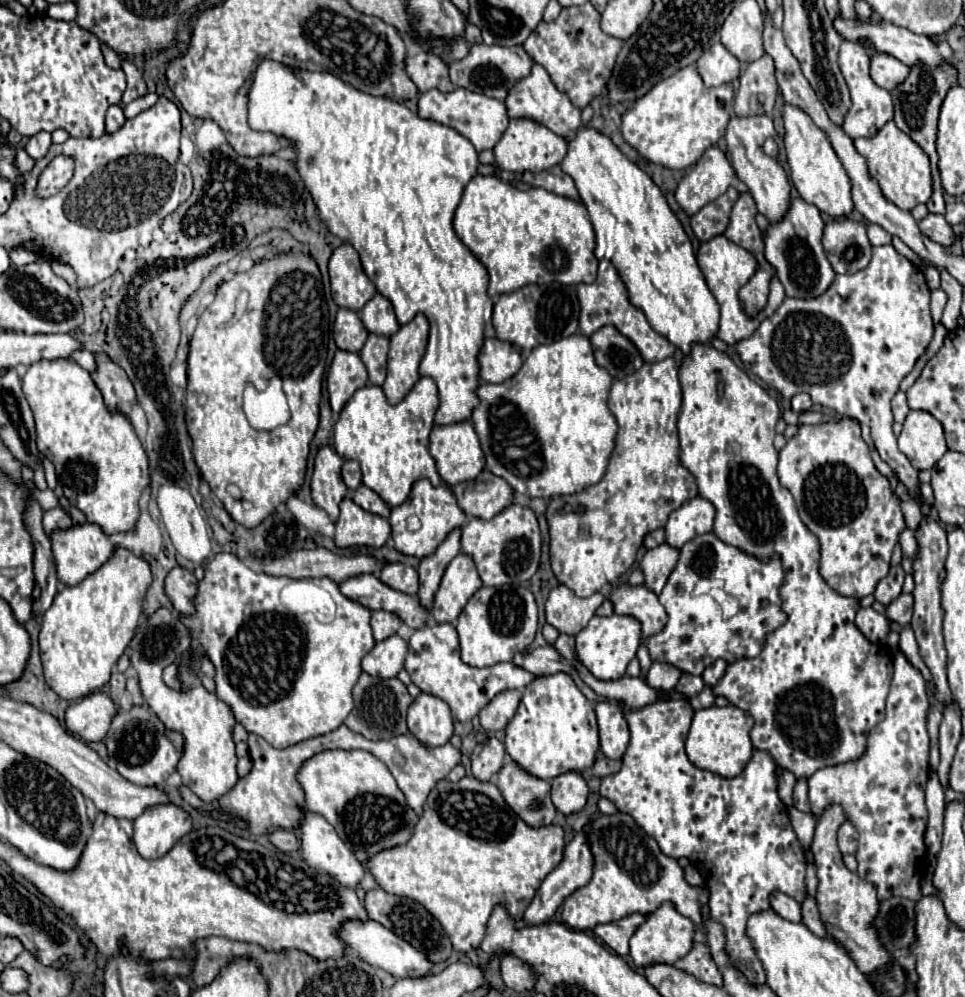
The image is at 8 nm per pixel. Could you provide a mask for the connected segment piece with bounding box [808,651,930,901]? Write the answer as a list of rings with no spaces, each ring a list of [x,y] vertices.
[[[902,651],[894,657],[894,677],[886,699],[886,719],[880,721],[868,735],[866,751],[856,761],[846,761],[834,767],[822,767],[808,777],[810,807],[820,817],[830,803],[846,803],[848,821],[858,831],[858,875],[872,883],[878,899],[906,897],[918,901],[922,861],[926,857],[924,831],[928,811],[924,805],[924,787],[928,781],[928,695],[922,673],[904,657]]]

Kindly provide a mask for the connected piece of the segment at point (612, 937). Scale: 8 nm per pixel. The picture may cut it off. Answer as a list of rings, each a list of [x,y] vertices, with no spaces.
[[[630,915],[630,917],[624,917],[620,921],[614,921],[614,923],[606,923],[606,925],[598,925],[594,929],[594,933],[610,947],[614,949],[618,955],[628,955],[628,941],[630,937],[634,935],[634,931],[648,919],[648,915]]]

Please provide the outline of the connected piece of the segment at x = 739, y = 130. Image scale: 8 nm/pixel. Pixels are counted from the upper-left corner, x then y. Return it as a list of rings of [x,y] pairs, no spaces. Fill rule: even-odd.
[[[754,115],[754,117],[732,117],[726,127],[724,141],[726,141],[726,149],[730,155],[732,167],[734,167],[736,175],[748,185],[748,189],[756,201],[756,209],[768,221],[778,221],[788,211],[790,183],[788,183],[788,175],[782,169],[782,165],[778,165],[778,161],[768,157],[762,149],[764,141],[768,137],[774,137],[772,119],[768,115]]]

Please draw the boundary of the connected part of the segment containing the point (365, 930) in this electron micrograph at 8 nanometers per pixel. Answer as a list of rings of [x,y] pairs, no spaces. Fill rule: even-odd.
[[[350,919],[346,923],[342,923],[342,927],[338,927],[336,935],[342,939],[342,943],[356,951],[366,963],[374,965],[374,967],[380,967],[388,973],[392,973],[394,977],[422,977],[422,975],[428,975],[430,973],[430,967],[432,963],[426,959],[424,953],[416,951],[410,943],[406,943],[404,939],[400,939],[398,935],[394,935],[390,929],[382,927],[380,923],[372,921],[372,919],[366,919],[366,921],[360,921],[360,919]]]

